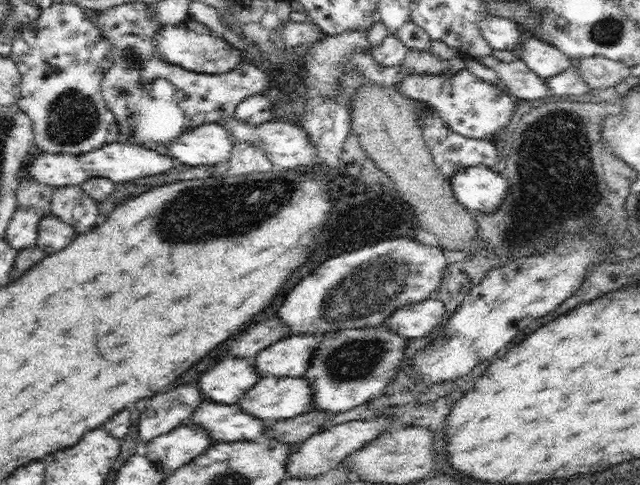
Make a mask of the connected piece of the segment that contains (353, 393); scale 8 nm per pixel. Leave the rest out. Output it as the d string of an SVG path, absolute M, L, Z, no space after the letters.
M385 324L364 329L342 329L321 334L308 370L303 377L311 386L313 408L330 415L346 412L384 394L385 386L399 372L406 340Z

